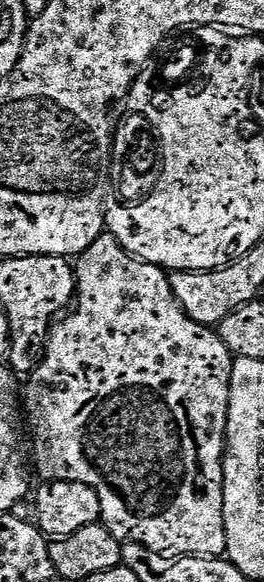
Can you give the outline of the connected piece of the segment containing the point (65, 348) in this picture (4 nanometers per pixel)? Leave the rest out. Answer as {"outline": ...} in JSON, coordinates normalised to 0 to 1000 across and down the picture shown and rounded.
{"outline":[[[386,405],[360,412],[360,419],[345,419],[345,426],[330,426],[318,436],[303,438],[284,450],[288,466],[288,510],[284,531],[265,546],[235,545],[227,552],[197,562],[193,572],[178,581],[178,593],[167,596],[163,610],[170,617],[140,629],[140,637],[110,649],[110,658],[87,663],[87,711],[102,720],[102,746],[125,751],[125,787],[117,780],[117,794],[140,799],[140,808],[159,814],[170,828],[295,828],[318,835],[337,835],[360,845],[360,852],[375,859],[375,873],[383,875],[379,895],[402,911],[428,919],[432,924],[462,933],[519,933],[549,938],[583,948],[610,945],[659,945],[659,954],[697,955],[727,954],[735,959],[837,959],[852,952],[852,902],[845,900],[845,849],[837,845],[837,796],[852,777],[852,722],[867,706],[867,636],[860,631],[875,622],[867,600],[845,591],[845,584],[826,579],[818,569],[788,560],[758,560],[739,550],[723,550],[716,541],[686,531],[670,515],[655,510],[644,493],[610,486],[617,476],[614,466],[598,459],[530,448],[481,435],[424,407]]]}

